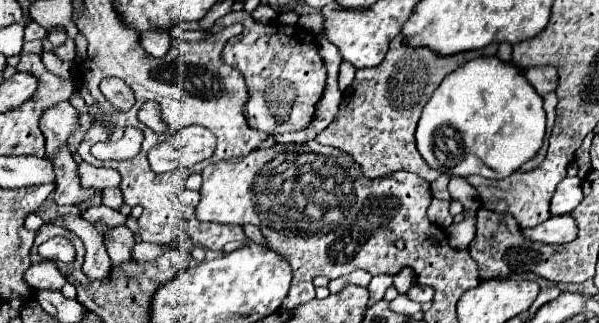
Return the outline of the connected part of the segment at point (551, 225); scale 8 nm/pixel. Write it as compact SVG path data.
M560 215L560 217L550 217L550 219L546 219L546 221L540 223L538 227L522 229L522 235L524 235L528 241L560 245L560 243L568 243L568 241L576 239L578 227L576 227L572 215Z

